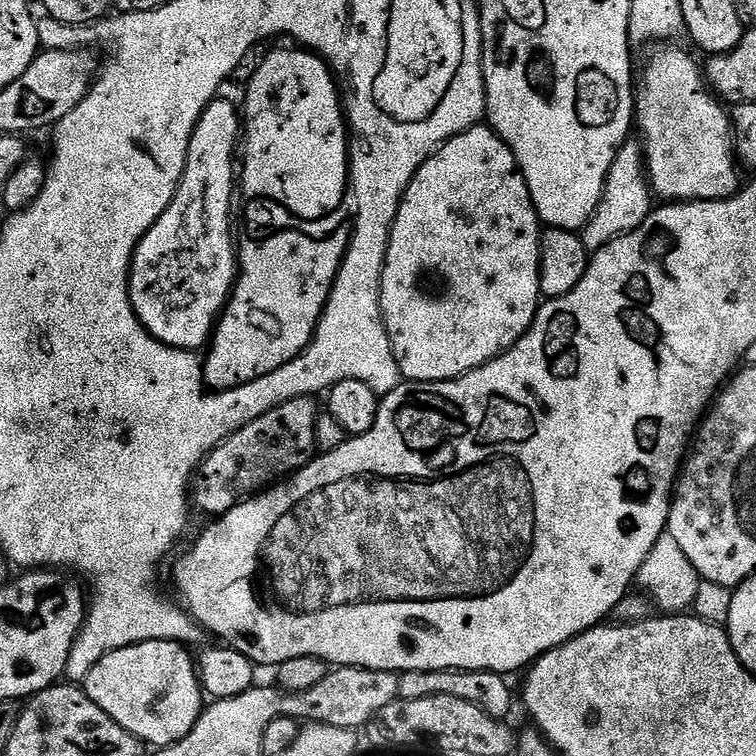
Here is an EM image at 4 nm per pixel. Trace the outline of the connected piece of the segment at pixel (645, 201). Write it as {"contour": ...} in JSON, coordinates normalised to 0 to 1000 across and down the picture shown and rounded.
{"contour":[[[832,188],[820,197],[807,220],[804,239],[799,247],[799,259],[787,286],[770,304],[770,316],[779,331],[802,325],[815,312],[839,304],[864,279],[865,255],[854,237],[854,218],[848,192]]]}

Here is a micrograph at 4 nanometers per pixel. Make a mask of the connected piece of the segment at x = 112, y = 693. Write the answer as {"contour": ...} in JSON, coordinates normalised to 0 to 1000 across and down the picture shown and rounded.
{"contour":[[[194,847],[140,865],[108,901],[112,918],[156,960],[202,991],[235,983],[262,955],[272,935],[261,874],[245,853],[229,847]]]}

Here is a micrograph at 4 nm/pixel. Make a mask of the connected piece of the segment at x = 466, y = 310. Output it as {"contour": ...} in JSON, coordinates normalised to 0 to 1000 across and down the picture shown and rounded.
{"contour":[[[631,167],[595,183],[583,190],[561,218],[548,230],[542,246],[537,246],[534,259],[529,263],[526,283],[519,295],[519,308],[513,312],[513,329],[505,357],[503,374],[503,419],[508,422],[511,442],[516,447],[519,475],[526,479],[529,496],[536,504],[567,508],[581,503],[604,503],[606,499],[636,487],[655,471],[663,471],[675,463],[701,437],[714,407],[714,315],[717,298],[706,278],[706,267],[701,262],[701,251],[696,246],[693,233],[683,217],[677,196],[649,167]]]}

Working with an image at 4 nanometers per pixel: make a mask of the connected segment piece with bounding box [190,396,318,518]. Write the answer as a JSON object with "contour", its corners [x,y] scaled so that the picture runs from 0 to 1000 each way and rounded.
{"contour":[[[410,524],[373,532],[362,542],[347,548],[347,553],[336,553],[336,558],[291,583],[258,626],[253,665],[276,677],[276,684],[290,685],[317,663],[351,649],[406,616],[421,598],[417,585],[418,532]]]}

